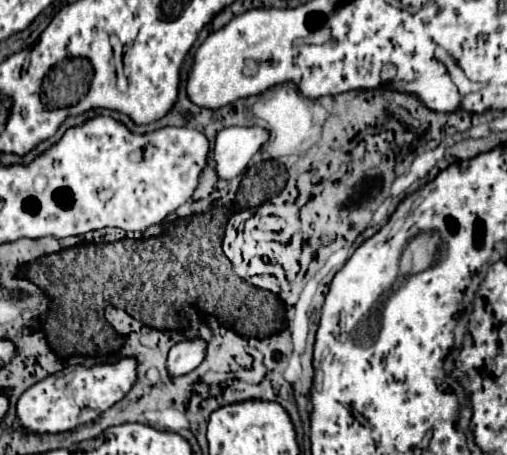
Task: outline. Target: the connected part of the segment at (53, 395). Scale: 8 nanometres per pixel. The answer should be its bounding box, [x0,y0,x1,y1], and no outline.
[18,357,138,433]

